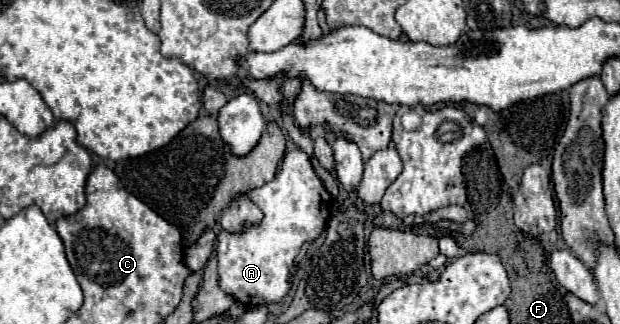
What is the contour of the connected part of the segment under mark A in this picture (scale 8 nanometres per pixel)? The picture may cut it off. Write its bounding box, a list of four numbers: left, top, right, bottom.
[216,149,332,307]

